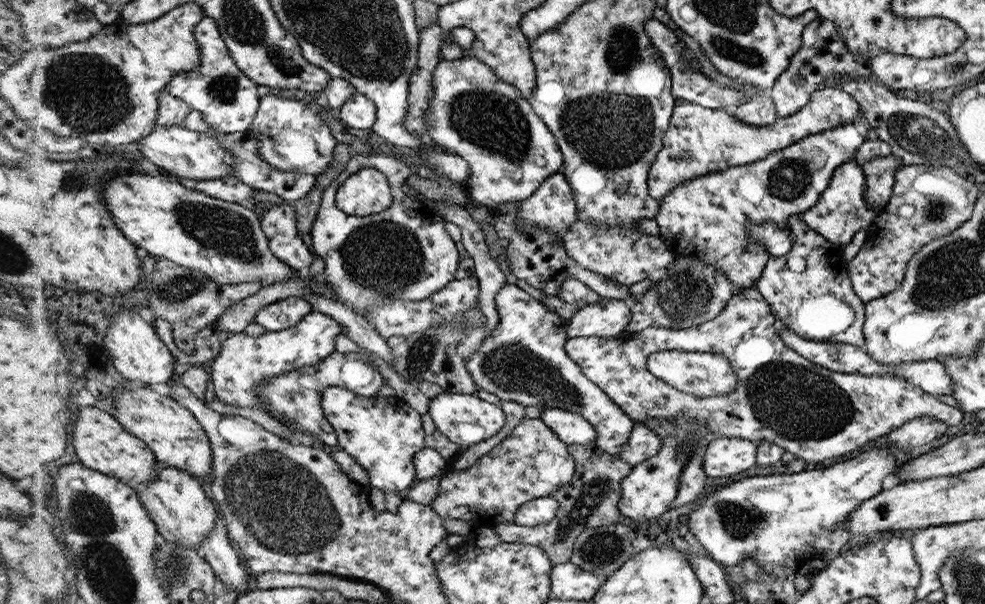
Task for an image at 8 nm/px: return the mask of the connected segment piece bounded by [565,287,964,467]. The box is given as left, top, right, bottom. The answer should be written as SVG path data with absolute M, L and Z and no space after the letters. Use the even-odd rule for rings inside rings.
M750 287L742 288L738 295L732 296L732 298L730 298L725 304L722 313L717 318L710 320L710 322L706 322L706 324L694 328L688 328L688 330L668 330L668 328L650 327L638 333L625 331L618 337L574 337L566 341L565 346L569 357L572 358L574 362L578 363L578 366L581 366L584 373L592 379L598 387L603 388L605 394L608 395L614 403L620 406L621 409L636 422L636 424L638 422L644 422L644 420L648 420L649 418L660 418L671 421L672 419L677 418L679 414L685 414L687 418L695 418L695 420L699 420L699 422L704 422L705 426L709 427L709 430L713 430L713 434L716 437L748 438L755 442L769 440L778 446L785 447L786 451L792 452L797 458L805 460L811 465L811 467L819 466L824 460L840 458L840 456L844 456L846 452L858 450L858 448L862 448L864 444L868 444L870 440L876 440L877 437L886 436L892 433L894 429L900 429L902 425L906 424L906 422L912 421L913 418L931 416L944 421L948 426L959 424L962 420L964 413L963 410L934 401L928 392L922 391L920 388L913 386L913 384L908 382L904 377L891 374L844 374L838 371L828 370L826 367L818 366L817 363L810 362L810 359L804 358L802 355L798 354L793 347L786 344L784 339L781 338L781 330L777 328L778 325L779 322L773 314L772 307L769 305L768 300L766 300L756 288ZM660 351L679 351L684 355L693 355L703 352L717 352L723 354L728 358L733 371L737 374L738 384L734 391L723 396L698 398L690 394L682 393L674 389L672 386L665 384L664 381L661 381L657 376L654 376L649 370L648 358L652 356L653 353L659 353Z

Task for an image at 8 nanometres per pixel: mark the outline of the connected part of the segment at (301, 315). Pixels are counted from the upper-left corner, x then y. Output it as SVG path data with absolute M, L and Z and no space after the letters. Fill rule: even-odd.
M291 296L262 309L257 316L257 323L268 332L287 330L298 325L313 310L307 299Z

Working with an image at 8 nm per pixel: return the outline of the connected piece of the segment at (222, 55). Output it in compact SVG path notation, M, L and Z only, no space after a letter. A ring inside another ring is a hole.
M206 14L197 26L196 36L202 47L202 66L199 70L179 74L169 84L168 91L189 102L194 109L202 111L206 120L220 134L252 132L263 99L259 93L260 85L234 60L216 18Z

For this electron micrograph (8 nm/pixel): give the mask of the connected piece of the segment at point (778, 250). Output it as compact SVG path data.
M772 221L763 224L753 223L749 226L749 236L751 240L764 242L766 253L770 257L784 256L792 249L792 238L788 229L777 227Z

